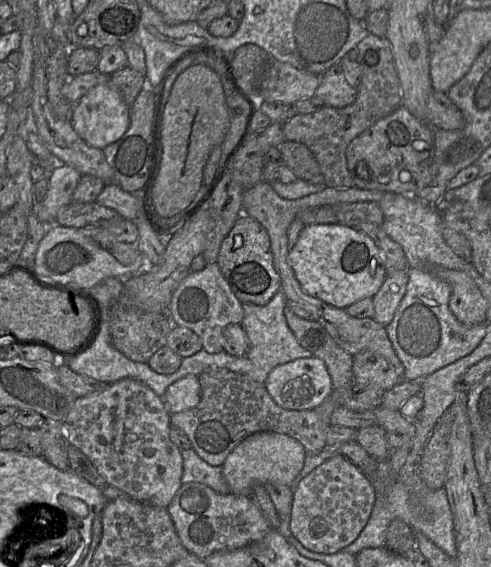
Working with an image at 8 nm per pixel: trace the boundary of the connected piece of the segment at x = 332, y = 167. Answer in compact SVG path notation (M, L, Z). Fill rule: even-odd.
M369 33L360 41L357 50L358 62L362 67L362 78L357 89L356 100L343 108L323 106L314 113L296 114L283 124L284 141L303 143L310 149L320 166L327 187L354 187L347 168L347 147L358 135L402 105L401 85L388 38L380 38Z

